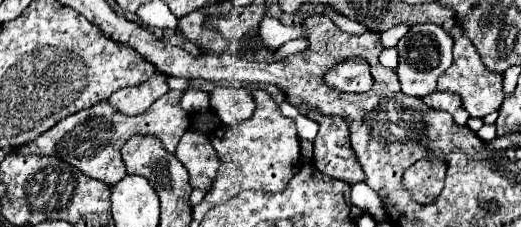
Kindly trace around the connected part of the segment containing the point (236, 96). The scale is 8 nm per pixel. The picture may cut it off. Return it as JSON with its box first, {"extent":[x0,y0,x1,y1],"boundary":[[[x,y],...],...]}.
{"extent":[209,85,255,125],"boundary":[[[215,85],[209,91],[209,99],[211,99],[211,109],[227,125],[243,123],[247,117],[253,115],[253,109],[255,109],[251,91],[247,91],[245,87]]]}

